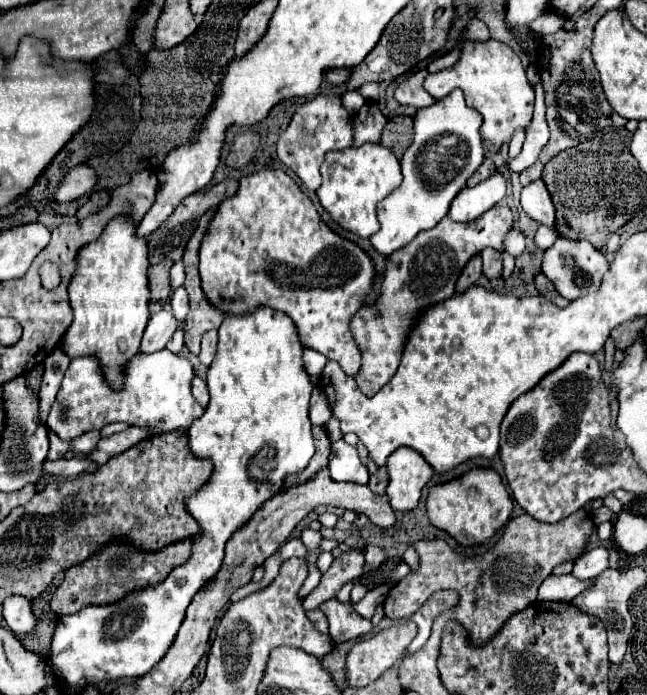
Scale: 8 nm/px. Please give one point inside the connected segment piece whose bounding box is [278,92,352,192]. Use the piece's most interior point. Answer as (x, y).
(323, 124)

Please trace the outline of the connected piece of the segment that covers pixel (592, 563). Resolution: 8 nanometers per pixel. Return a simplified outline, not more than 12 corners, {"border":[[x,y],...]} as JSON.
{"border":[[606,546],[586,550],[574,562],[574,576],[590,580],[608,570]]}

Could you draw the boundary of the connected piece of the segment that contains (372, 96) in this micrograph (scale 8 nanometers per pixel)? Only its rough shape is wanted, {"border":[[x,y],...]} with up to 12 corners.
{"border":[[364,84],[358,92],[368,100],[376,102],[380,96],[380,84]]}

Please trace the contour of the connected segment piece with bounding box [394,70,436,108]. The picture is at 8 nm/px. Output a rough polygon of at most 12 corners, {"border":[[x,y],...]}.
{"border":[[418,70],[398,84],[394,98],[414,108],[436,102],[424,92],[428,70]]}

